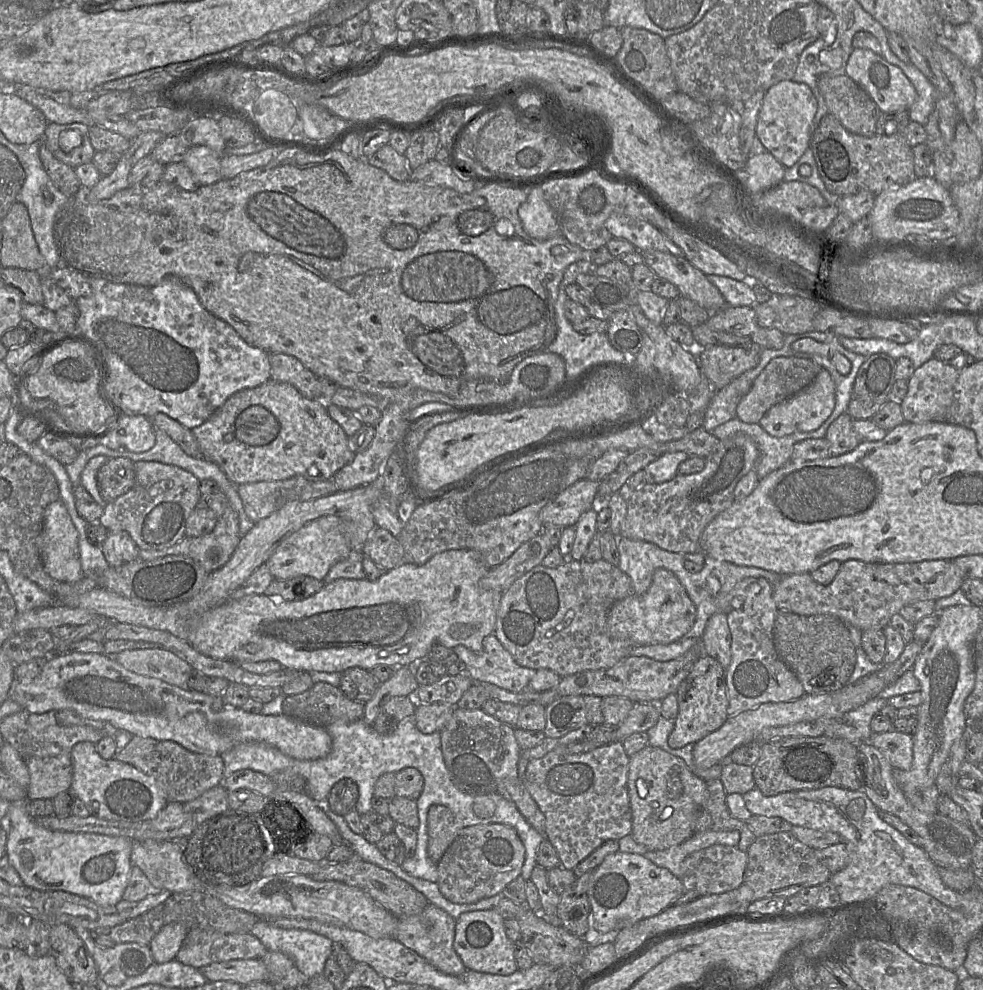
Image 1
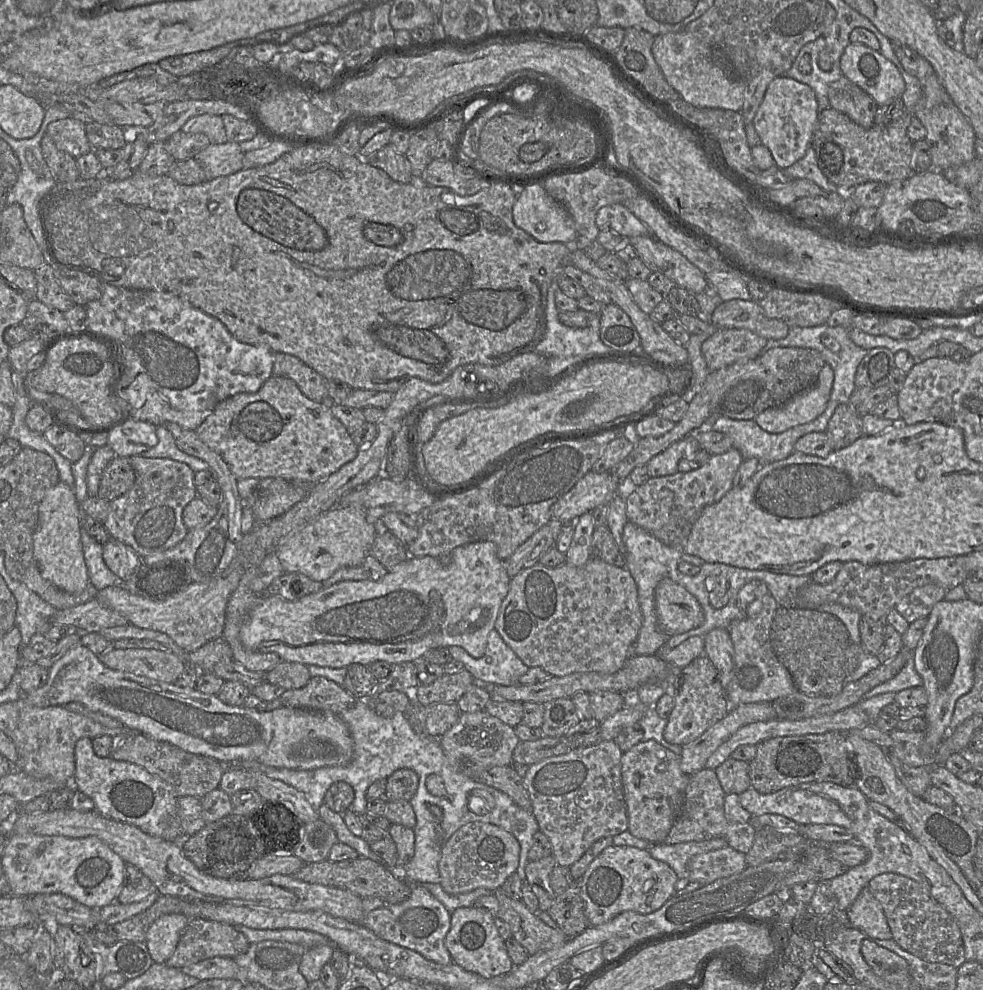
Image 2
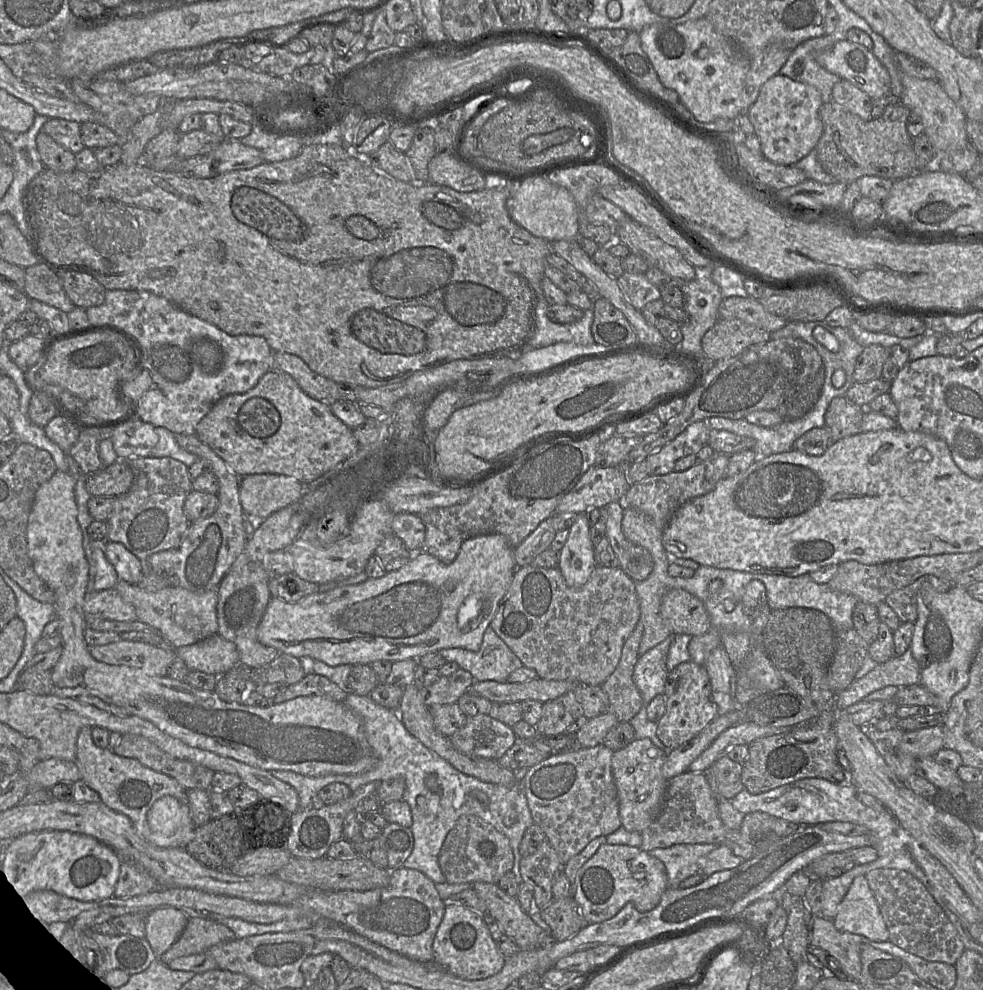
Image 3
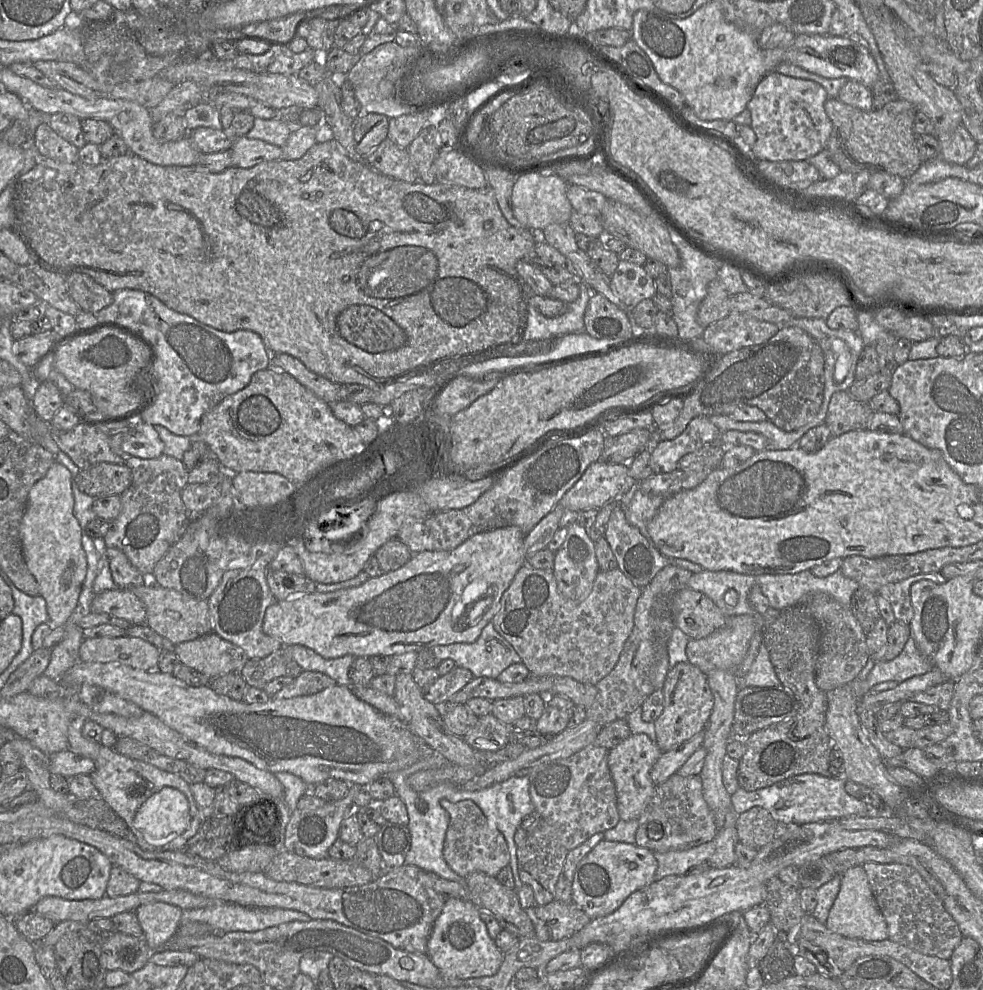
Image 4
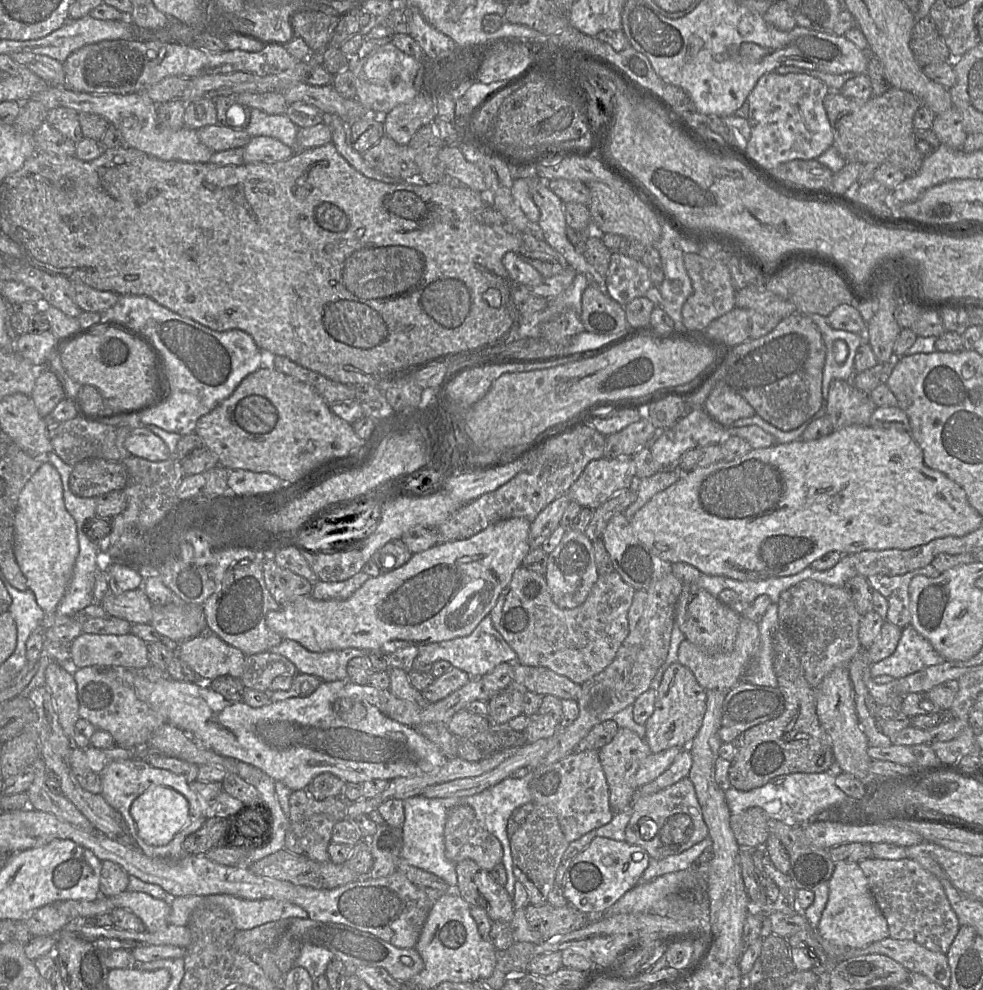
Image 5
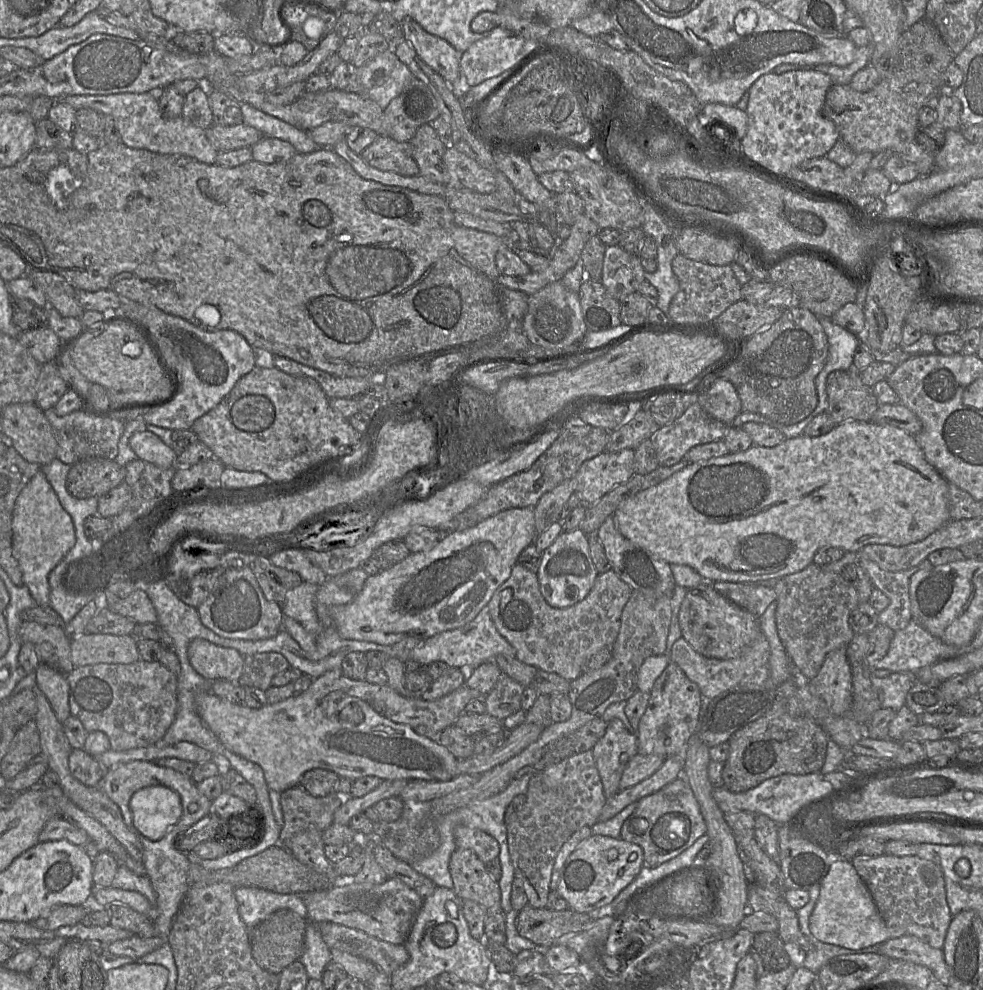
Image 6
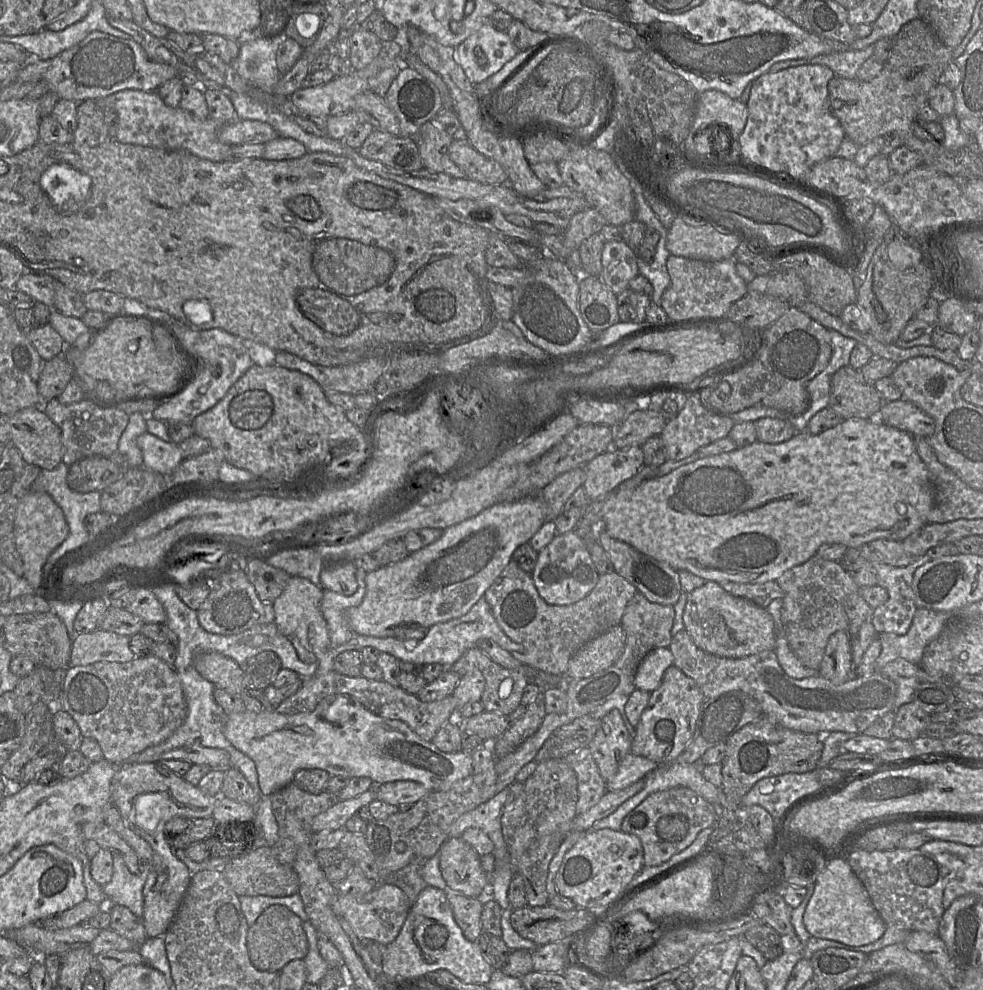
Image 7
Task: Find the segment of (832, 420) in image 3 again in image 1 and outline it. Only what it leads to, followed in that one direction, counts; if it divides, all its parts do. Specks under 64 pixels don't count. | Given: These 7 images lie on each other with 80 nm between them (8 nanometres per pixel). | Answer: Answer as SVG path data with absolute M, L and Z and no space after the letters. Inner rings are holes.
M845 412L829 426L825 438L829 442L831 456L851 452L862 442L854 429L853 422L854 419Z

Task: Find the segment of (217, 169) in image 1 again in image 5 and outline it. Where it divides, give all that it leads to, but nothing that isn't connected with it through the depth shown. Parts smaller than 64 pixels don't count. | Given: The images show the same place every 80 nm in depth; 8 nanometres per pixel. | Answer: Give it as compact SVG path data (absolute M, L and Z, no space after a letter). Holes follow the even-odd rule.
M257 136L251 137L244 147L243 158L244 164L273 164L290 158L294 153L294 149L278 139L269 136Z

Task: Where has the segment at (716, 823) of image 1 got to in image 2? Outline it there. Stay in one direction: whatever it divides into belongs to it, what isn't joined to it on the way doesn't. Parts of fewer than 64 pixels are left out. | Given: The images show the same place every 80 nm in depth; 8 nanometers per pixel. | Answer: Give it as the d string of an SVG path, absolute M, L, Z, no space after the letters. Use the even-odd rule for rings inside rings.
M703 768L689 775L682 808L664 843L676 844L722 838L726 840L729 847L746 855L753 845L757 830L749 822L737 823L726 817L724 812L725 796L715 769Z

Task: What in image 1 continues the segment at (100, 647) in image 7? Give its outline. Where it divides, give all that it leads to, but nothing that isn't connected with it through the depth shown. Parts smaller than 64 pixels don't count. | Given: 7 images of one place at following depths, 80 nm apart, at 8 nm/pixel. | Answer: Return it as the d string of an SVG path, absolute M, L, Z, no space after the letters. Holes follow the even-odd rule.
M147 648L124 650L109 657L136 674L189 689L187 682L193 671L192 666L168 650Z

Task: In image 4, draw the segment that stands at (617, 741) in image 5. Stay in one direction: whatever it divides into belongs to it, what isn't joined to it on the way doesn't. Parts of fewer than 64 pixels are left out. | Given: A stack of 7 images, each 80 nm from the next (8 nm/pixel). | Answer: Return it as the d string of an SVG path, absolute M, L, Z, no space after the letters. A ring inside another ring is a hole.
M631 734L608 753L608 767L615 785L617 809L621 820L638 820L655 794L651 770L663 752L646 734Z

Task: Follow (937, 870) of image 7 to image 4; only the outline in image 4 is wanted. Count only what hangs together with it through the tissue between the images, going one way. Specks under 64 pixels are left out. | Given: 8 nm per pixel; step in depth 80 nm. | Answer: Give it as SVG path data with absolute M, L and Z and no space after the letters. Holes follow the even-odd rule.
M865 862L862 865L868 877L877 905L882 912L890 940L922 954L950 960L963 935L942 900L911 866L900 863L881 864Z

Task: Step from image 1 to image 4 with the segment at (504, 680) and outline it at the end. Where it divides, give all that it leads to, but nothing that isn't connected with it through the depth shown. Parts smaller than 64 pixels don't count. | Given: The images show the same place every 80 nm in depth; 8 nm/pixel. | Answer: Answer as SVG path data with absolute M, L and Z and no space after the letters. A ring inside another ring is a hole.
M490 621L473 643L437 645L431 649L439 660L451 659L456 666L466 668L474 677L497 679L499 674L521 658L512 645L495 629Z

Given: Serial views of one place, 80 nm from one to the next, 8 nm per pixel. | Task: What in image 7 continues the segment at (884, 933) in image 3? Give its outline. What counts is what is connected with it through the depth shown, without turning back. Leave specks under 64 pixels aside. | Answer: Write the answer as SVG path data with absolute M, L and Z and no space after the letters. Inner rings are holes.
M844 856L829 861L817 877L813 895L803 915L803 923L813 937L849 946L873 943L883 936L886 929L886 923L873 906L867 890Z

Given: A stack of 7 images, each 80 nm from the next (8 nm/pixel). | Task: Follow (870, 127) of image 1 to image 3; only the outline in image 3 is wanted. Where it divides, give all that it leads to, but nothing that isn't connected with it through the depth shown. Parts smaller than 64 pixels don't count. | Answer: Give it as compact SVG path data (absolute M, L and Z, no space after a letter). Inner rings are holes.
M842 79L833 86L832 101L865 121L872 119L873 99L848 80Z

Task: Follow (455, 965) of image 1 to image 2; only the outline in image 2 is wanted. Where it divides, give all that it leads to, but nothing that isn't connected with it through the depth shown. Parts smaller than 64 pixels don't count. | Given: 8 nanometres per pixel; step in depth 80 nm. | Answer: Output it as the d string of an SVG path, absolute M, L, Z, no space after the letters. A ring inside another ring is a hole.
M411 884L409 898L401 903L389 904L377 897L365 897L362 906L364 917L361 925L377 937L414 950L427 960L442 965L453 963L444 943L451 925L451 913L421 884Z

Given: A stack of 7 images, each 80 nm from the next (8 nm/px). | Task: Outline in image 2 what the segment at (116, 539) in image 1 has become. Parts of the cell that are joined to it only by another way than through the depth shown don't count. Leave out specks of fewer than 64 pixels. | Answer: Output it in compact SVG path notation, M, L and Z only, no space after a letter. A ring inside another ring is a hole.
M109 539L103 544L103 559L107 567L119 578L119 582L129 578L143 561L131 547L115 539Z

